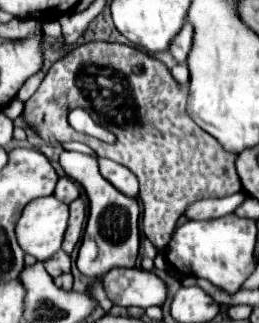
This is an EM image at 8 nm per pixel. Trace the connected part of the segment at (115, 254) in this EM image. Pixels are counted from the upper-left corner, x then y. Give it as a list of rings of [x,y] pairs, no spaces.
[[[62,152],[60,164],[64,172],[80,182],[90,200],[90,214],[88,224],[81,238],[82,245],[78,252],[76,266],[88,278],[100,278],[112,268],[132,268],[136,264],[138,246],[140,246],[140,232],[138,232],[138,202],[116,190],[100,172],[98,172],[98,158],[80,152]]]

